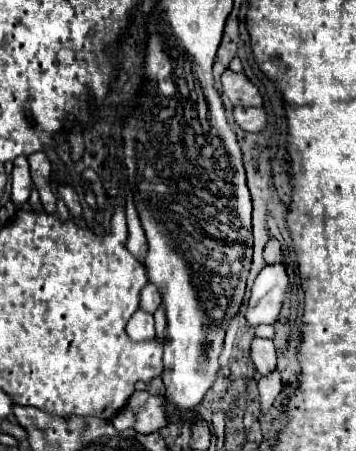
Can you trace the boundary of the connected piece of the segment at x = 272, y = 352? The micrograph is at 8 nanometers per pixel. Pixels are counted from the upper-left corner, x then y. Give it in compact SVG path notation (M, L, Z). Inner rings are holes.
M254 339L250 345L250 359L260 375L276 369L276 347L270 339Z

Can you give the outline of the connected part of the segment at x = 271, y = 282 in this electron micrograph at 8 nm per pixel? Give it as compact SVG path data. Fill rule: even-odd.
M282 263L266 265L256 277L250 291L248 309L246 309L248 325L274 323L280 313L286 289L288 289L286 267Z

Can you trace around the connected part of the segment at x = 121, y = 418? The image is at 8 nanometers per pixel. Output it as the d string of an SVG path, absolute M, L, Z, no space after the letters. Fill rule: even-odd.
M124 407L124 409L122 409L122 411L112 419L112 425L114 425L118 431L124 431L124 429L132 427L132 425L134 425L134 421L136 421L134 413L132 413L128 407Z

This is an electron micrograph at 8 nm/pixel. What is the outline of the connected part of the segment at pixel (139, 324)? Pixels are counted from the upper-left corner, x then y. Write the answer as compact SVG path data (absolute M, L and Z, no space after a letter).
M138 309L128 325L126 325L126 333L130 339L134 341L148 341L148 339L154 339L154 317L142 309Z

